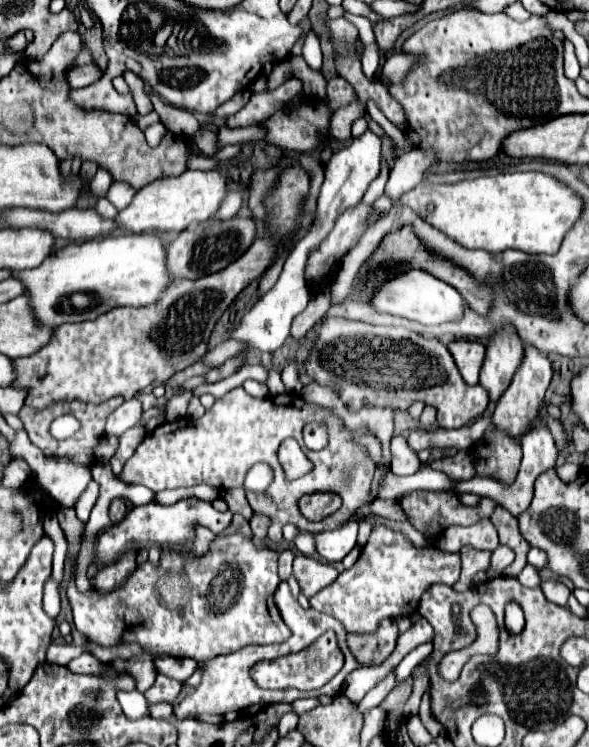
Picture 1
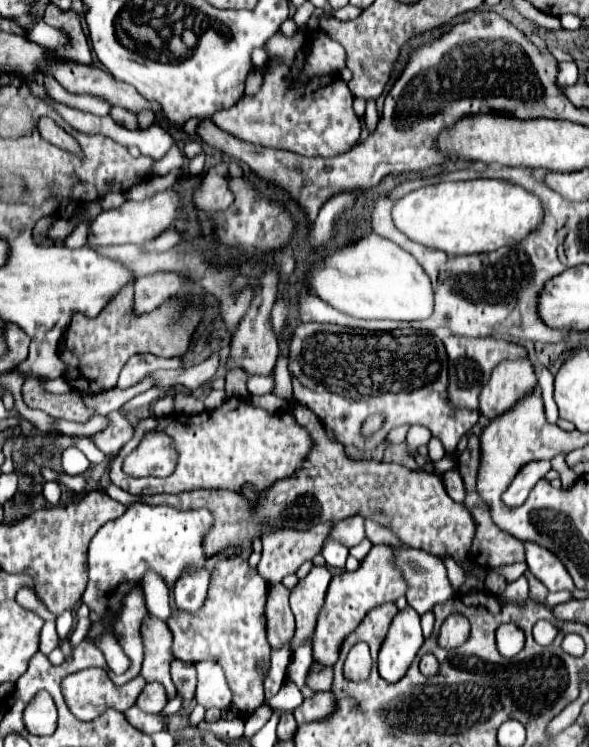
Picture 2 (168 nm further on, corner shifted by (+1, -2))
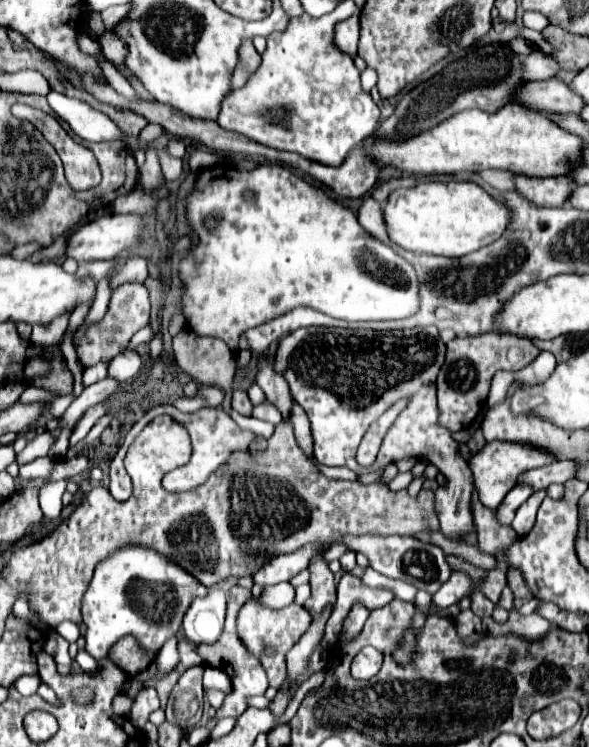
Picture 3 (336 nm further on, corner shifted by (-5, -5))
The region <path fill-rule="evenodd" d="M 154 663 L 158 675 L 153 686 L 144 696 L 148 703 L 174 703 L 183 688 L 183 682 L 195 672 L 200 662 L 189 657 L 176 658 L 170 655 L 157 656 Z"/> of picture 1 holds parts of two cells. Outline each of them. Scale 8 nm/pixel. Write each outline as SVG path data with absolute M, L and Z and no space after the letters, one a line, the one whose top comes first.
M170 655L157 656L154 663L158 673L163 673L169 678L185 682L195 672L200 662L189 657L176 658Z
M158 673L153 686L146 690L144 696L148 703L160 703L161 701L174 703L182 690L181 688L183 688L183 683L179 682L179 680L169 678L163 673Z

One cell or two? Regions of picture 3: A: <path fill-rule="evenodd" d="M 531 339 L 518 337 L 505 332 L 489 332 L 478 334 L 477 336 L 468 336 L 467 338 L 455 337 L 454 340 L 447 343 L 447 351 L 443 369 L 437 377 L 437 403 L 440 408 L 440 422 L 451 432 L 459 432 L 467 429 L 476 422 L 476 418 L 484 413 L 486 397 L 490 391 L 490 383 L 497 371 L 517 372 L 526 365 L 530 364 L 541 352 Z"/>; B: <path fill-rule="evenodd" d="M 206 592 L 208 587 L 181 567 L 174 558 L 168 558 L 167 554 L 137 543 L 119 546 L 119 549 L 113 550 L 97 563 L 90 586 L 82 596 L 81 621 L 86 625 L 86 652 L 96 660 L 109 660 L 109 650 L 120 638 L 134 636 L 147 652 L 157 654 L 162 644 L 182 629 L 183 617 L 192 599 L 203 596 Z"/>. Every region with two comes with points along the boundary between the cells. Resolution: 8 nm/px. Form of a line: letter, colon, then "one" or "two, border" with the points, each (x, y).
A: one
B: one

